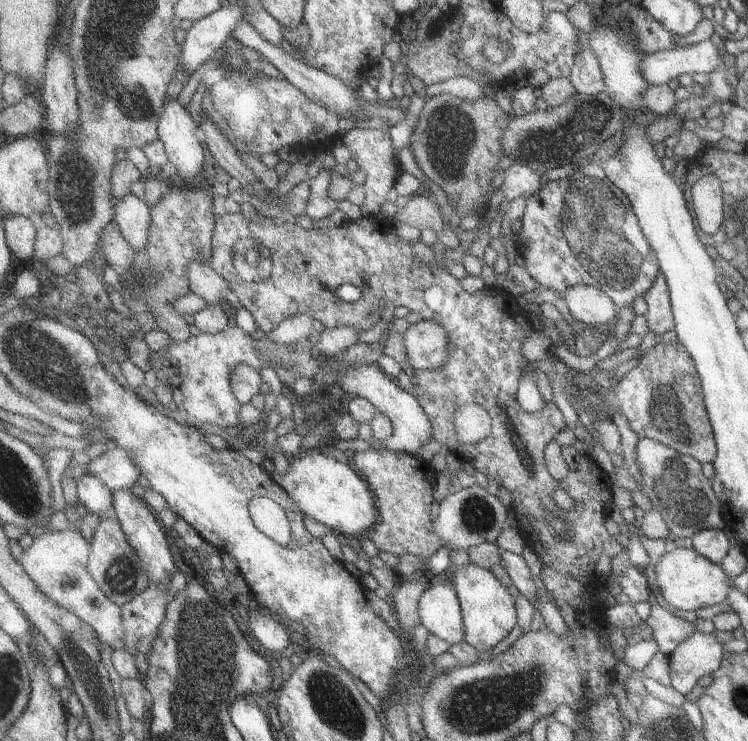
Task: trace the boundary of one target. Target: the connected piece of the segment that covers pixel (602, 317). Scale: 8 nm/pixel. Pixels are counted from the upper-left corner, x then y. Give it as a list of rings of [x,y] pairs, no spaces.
[[[572,286],[562,294],[562,298],[576,321],[592,327],[602,324],[613,325],[617,312],[620,310],[611,296],[604,294],[596,286]]]

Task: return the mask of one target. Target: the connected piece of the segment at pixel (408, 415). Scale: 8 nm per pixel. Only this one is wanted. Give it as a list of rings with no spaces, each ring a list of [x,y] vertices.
[[[363,365],[349,367],[347,374],[340,383],[351,396],[359,396],[370,400],[379,412],[386,414],[394,424],[395,434],[384,442],[376,442],[367,437],[367,442],[356,442],[358,450],[373,450],[380,448],[392,451],[405,451],[412,455],[419,455],[424,446],[427,446],[435,438],[435,426],[431,422],[431,416],[423,408],[417,396],[400,388],[399,384],[388,374],[385,374],[378,365]]]

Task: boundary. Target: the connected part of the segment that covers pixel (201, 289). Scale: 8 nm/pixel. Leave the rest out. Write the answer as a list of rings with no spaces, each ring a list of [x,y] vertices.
[[[192,262],[188,266],[188,277],[192,284],[192,292],[204,298],[208,304],[223,306],[227,303],[224,290],[230,288],[230,282],[224,278],[212,265],[203,262]]]

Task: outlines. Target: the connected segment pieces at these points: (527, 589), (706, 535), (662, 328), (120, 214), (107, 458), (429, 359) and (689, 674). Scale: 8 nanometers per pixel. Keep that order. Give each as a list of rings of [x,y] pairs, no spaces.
[[[507,551],[501,552],[501,565],[510,575],[510,579],[513,581],[514,586],[520,591],[520,593],[534,606],[538,611],[539,606],[536,584],[532,574],[530,573],[528,564],[524,561],[521,555],[516,555]]]
[[[703,529],[695,533],[691,539],[694,544],[693,550],[700,554],[700,557],[718,565],[721,565],[732,546],[722,529]]]
[[[658,274],[655,284],[643,295],[648,310],[644,314],[647,328],[656,335],[664,335],[674,329],[671,303],[667,283],[662,274]]]
[[[130,192],[117,207],[116,217],[122,234],[128,238],[132,248],[137,253],[146,250],[152,224],[152,209],[148,202]]]
[[[113,445],[100,457],[92,459],[86,471],[98,476],[113,491],[132,488],[142,476],[130,452]]]
[[[423,319],[404,333],[412,371],[436,371],[450,360],[451,337],[441,323]]]
[[[696,630],[668,656],[671,687],[680,694],[689,694],[703,676],[712,675],[721,666],[725,652],[716,631]]]

